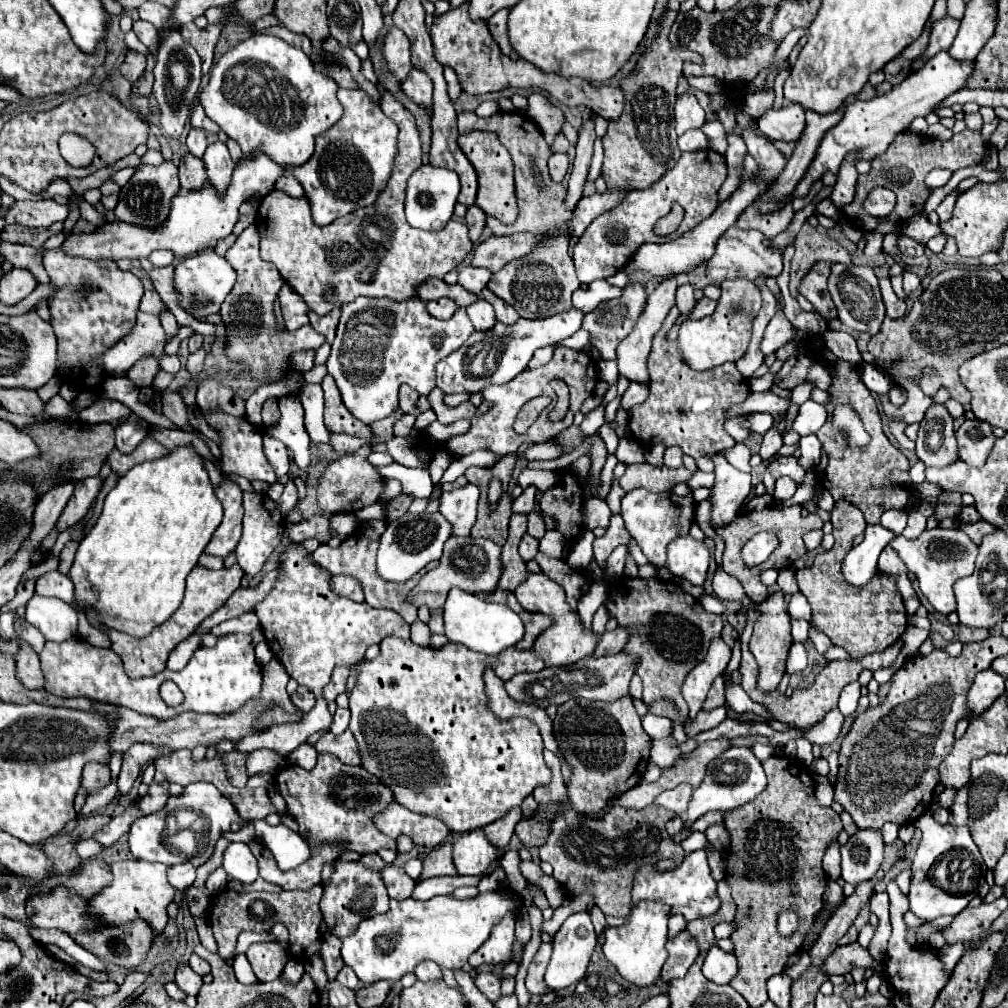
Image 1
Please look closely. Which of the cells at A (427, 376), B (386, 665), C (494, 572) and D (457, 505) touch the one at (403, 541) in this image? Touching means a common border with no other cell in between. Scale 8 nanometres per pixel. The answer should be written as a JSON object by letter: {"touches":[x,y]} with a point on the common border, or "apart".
{"A":"apart","B":"apart","C":{"touches":[443,547]},"D":{"touches":[447,520]}}

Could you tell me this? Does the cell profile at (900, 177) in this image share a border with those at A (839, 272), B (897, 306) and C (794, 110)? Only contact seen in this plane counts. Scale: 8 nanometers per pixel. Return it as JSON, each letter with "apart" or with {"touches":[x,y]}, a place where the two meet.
{"A":"apart","B":"apart","C":"apart"}

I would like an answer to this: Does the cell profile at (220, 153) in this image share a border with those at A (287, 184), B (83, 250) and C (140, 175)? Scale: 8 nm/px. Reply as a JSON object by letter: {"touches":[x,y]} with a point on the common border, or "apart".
{"A":"apart","B":{"touches":[227,181]},"C":"apart"}

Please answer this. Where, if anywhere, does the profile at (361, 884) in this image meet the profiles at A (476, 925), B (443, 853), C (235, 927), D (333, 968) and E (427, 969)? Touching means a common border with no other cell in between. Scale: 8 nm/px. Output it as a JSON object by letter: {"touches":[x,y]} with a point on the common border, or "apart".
{"A":{"touches":[368,917]},"B":"apart","C":{"touches":[320,900]},"D":{"touches":[335,935]},"E":"apart"}

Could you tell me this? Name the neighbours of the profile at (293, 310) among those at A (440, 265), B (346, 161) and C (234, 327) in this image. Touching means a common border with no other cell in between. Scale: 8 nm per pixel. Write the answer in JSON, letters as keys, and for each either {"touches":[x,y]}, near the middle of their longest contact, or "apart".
{"A":{"touches":[298,295]},"B":"apart","C":{"touches":[297,329]}}

